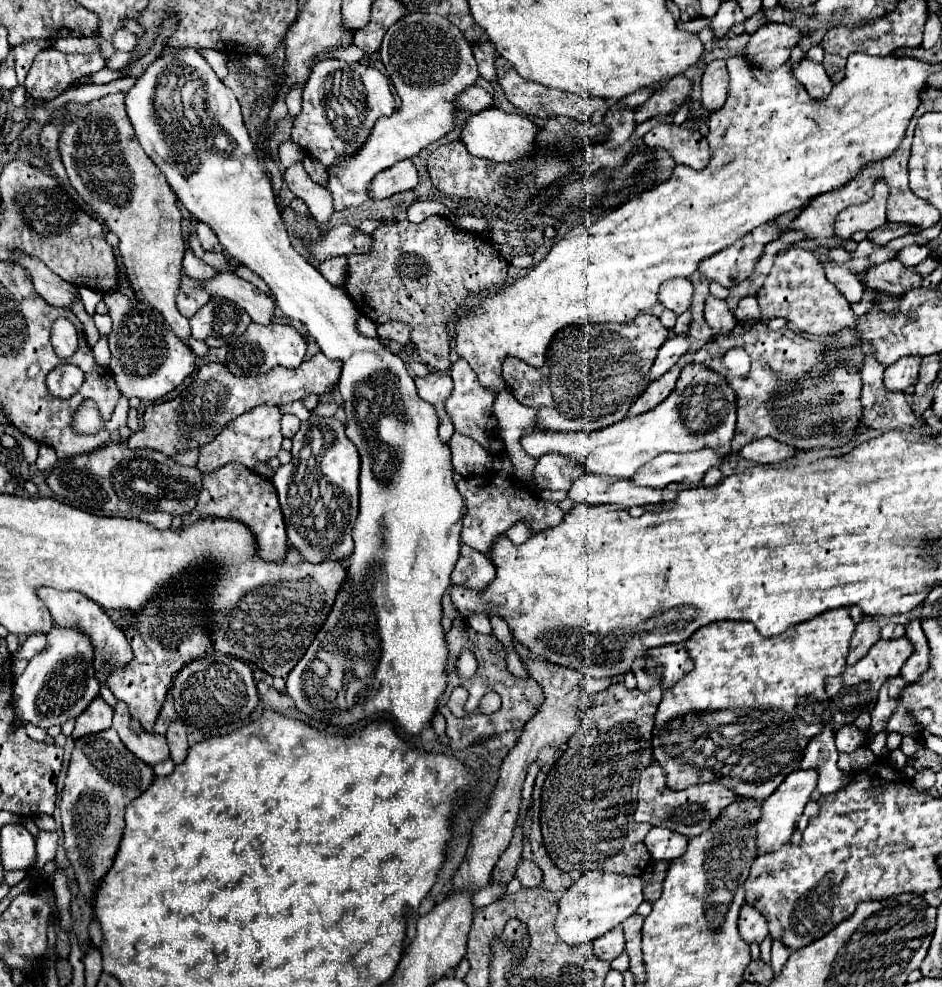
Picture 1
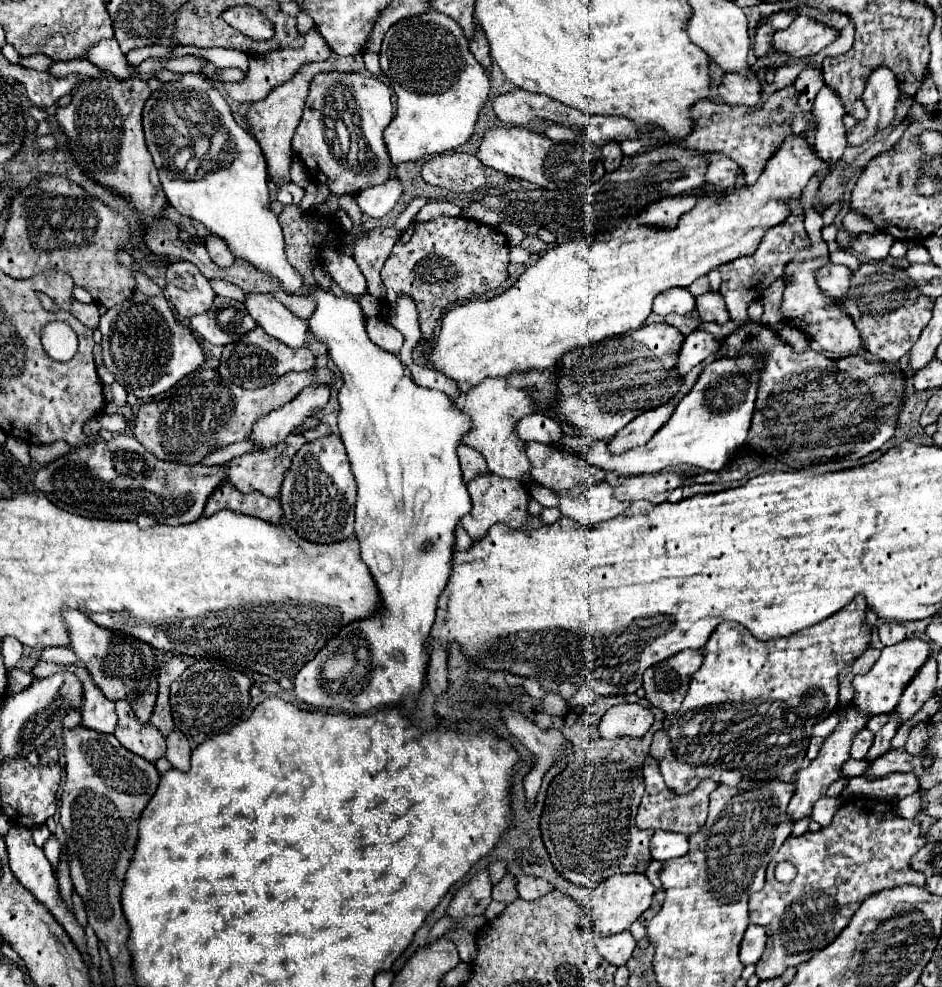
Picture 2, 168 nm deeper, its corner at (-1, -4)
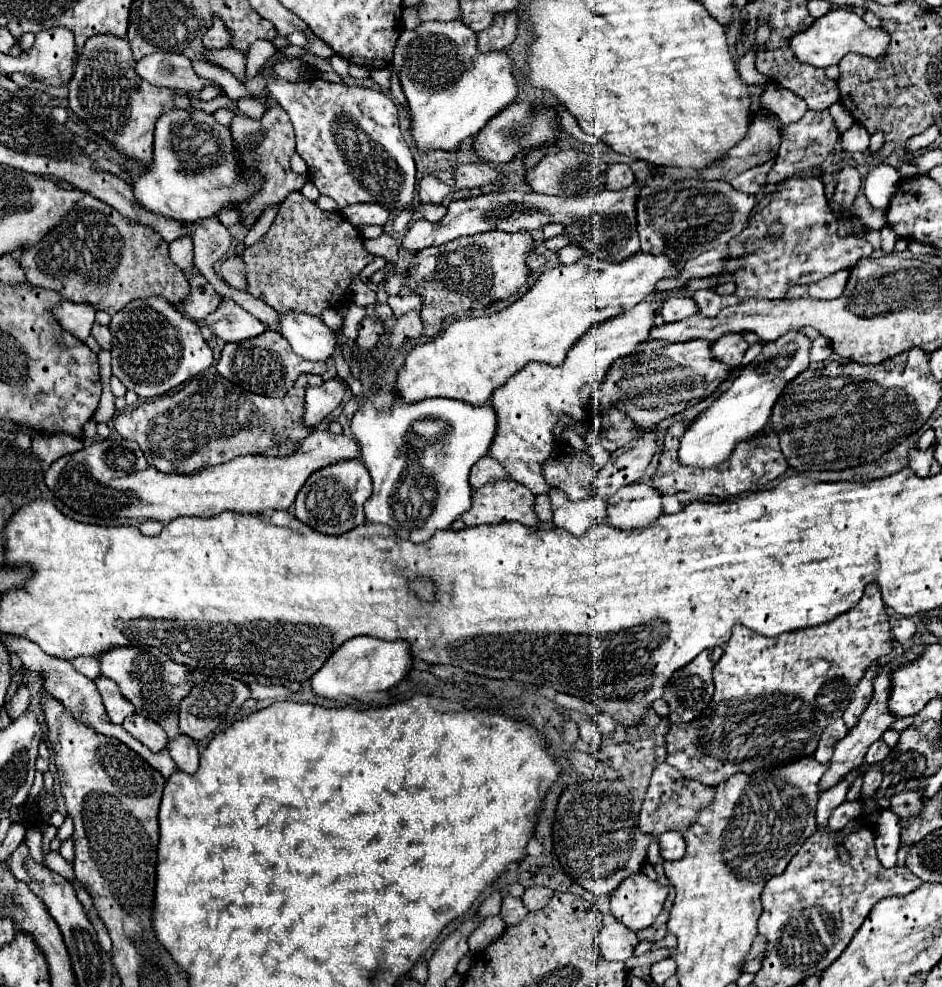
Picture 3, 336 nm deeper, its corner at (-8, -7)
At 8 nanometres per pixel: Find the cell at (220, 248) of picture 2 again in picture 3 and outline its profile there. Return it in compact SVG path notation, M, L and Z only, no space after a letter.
M230 255L222 261L222 279L236 289L246 287L246 267L240 255Z

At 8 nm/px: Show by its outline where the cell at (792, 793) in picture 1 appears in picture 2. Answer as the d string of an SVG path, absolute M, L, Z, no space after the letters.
M851 708L851 710L847 712L847 716L837 724L837 728L829 734L829 738L823 742L823 746L821 746L821 750L819 750L819 756L817 756L815 760L811 760L811 764L809 764L807 768L803 768L803 770L797 772L797 790L795 790L795 794L793 794L793 798L791 798L791 804L789 804L789 808L787 808L787 814L789 814L793 820L799 820L799 818L803 818L803 816L809 816L813 804L815 804L821 796L825 796L829 784L841 778L841 766L851 758L851 754L849 754L849 750L851 750L851 740L855 738L855 732L861 732L861 730L867 726L869 718L871 718L871 716L859 716L859 714L855 712L855 708Z

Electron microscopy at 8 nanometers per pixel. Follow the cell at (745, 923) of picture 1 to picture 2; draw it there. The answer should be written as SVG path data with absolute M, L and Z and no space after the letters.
M749 924L747 932L743 936L743 942L741 942L741 962L745 966L757 964L759 958L763 956L763 952L765 952L765 942L767 942L765 928Z

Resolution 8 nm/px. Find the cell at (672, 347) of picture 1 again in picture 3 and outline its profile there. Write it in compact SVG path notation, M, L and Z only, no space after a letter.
M726 333L710 345L712 357L716 361L720 361L724 365L732 365L732 367L738 367L742 363L746 349L748 349L748 343L738 333Z

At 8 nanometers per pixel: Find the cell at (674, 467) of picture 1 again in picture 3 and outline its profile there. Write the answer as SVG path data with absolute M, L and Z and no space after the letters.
M632 483L606 503L608 523L618 529L644 529L662 515L662 493L646 483Z

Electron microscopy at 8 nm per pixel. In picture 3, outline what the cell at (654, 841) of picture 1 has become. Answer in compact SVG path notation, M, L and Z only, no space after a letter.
M666 831L662 835L658 835L658 843L660 843L660 855L664 859L682 859L686 855L686 841L682 837L682 833L678 831Z

